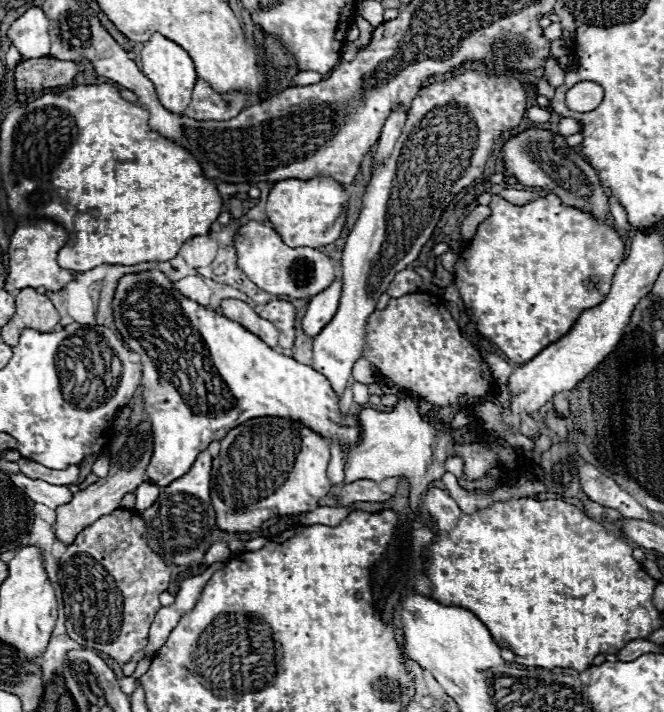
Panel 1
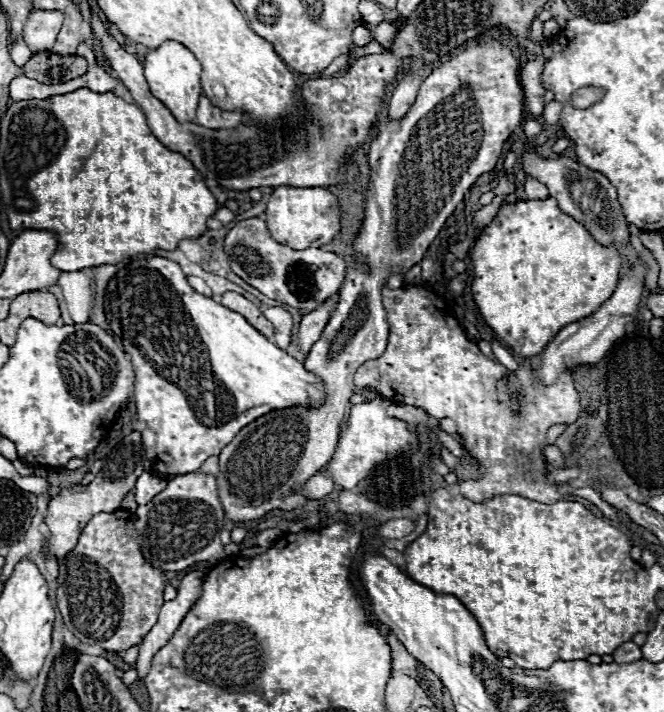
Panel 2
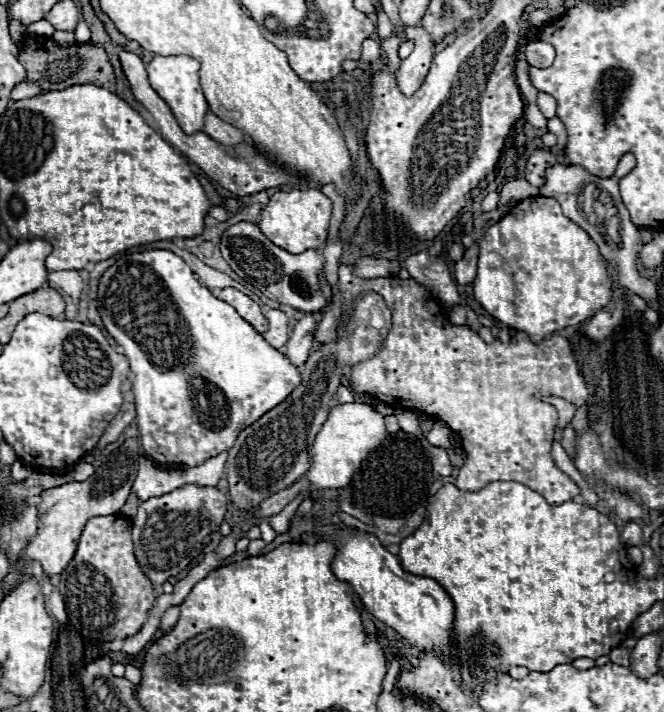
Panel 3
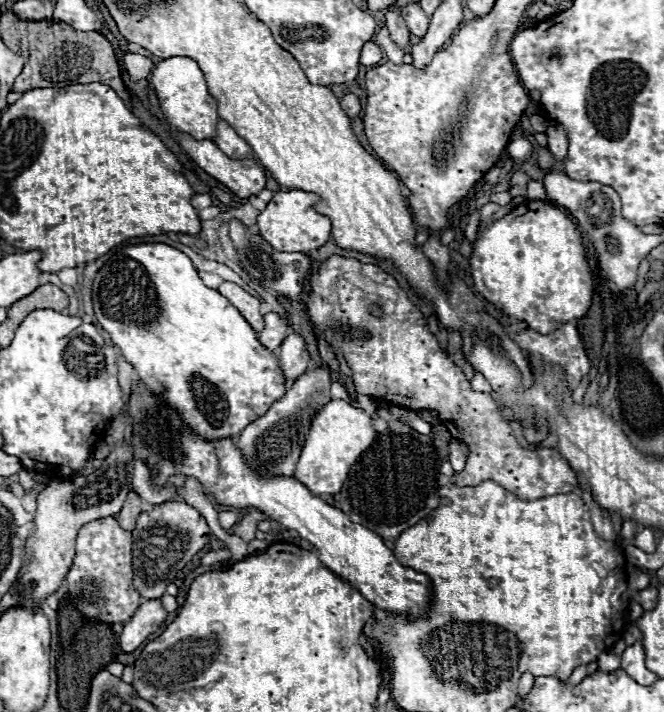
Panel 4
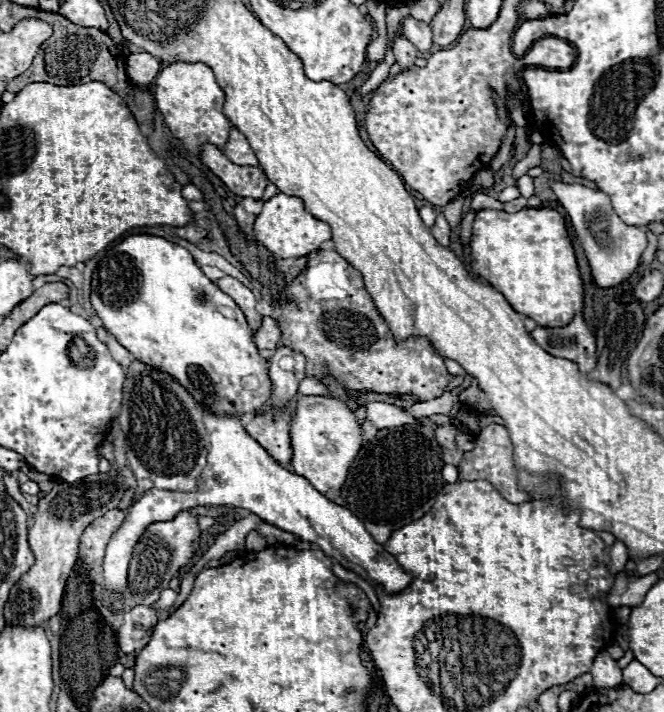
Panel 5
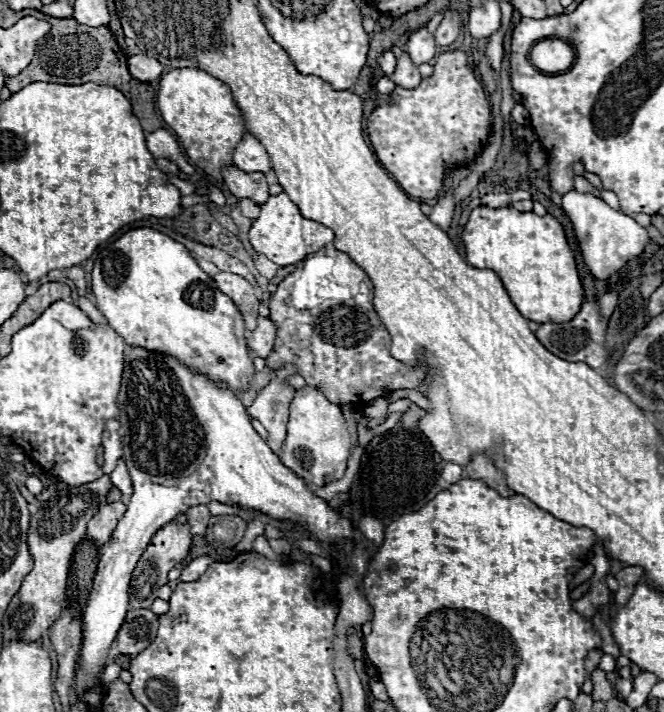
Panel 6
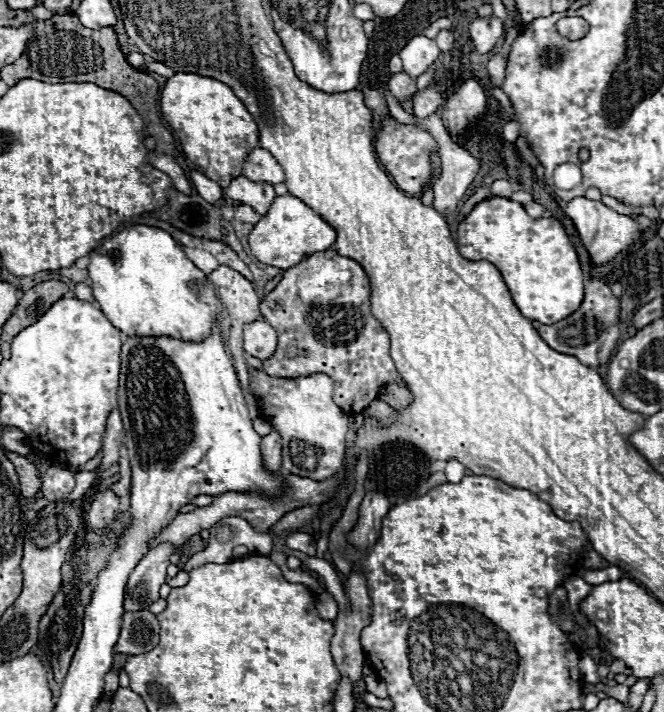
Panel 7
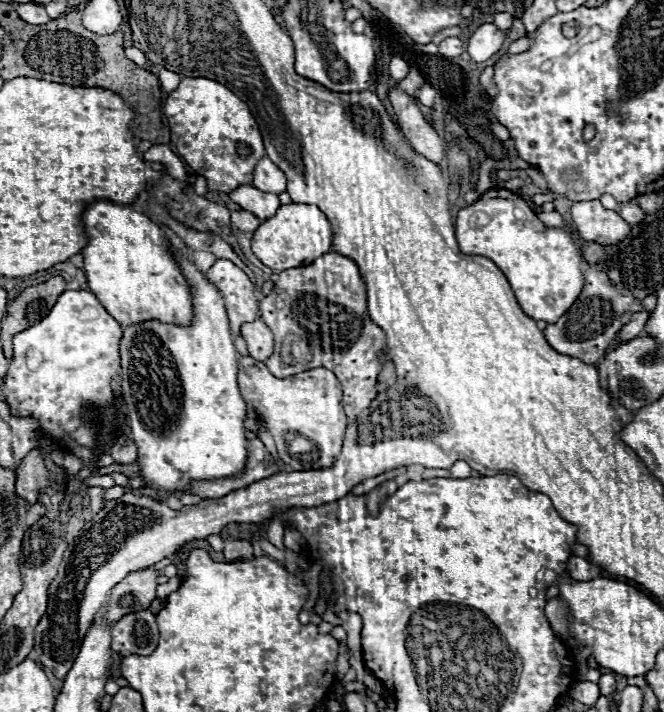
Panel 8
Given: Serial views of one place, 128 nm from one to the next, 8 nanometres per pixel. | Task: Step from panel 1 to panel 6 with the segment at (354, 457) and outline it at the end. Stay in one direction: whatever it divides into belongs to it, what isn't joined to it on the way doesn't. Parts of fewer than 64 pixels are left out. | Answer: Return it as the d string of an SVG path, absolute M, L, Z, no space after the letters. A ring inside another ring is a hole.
M306 386L302 390L296 390L290 402L288 436L284 440L280 454L284 466L290 468L296 476L306 480L308 484L326 486L344 476L350 450L352 450L352 440L340 406L328 402L318 388Z

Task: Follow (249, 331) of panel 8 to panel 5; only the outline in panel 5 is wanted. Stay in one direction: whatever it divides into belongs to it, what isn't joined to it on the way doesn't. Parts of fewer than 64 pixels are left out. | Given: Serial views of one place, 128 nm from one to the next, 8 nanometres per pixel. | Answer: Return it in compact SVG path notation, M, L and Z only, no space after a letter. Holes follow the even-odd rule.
M264 316L262 328L254 334L254 342L256 342L256 346L258 346L260 350L264 350L264 348L274 350L274 348L278 346L280 336L282 336L282 332L280 332L280 328L278 328L278 322L272 320L270 316Z

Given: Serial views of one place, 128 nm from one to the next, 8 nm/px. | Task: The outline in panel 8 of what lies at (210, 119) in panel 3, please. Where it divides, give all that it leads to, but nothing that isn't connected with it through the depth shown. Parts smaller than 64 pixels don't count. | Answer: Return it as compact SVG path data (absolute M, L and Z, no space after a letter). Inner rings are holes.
M262 158L252 174L252 186L262 192L280 194L286 190L286 176L284 172L268 158Z

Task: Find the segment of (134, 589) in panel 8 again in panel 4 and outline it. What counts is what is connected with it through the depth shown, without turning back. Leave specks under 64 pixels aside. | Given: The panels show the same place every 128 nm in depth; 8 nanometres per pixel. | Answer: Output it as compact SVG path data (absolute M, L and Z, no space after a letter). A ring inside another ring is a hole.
M182 498L148 506L140 512L136 528L132 530L132 566L134 566L134 588L144 600L162 596L166 586L174 580L176 572L182 570L192 556L196 556L206 544L212 542L212 532L202 514L188 506Z

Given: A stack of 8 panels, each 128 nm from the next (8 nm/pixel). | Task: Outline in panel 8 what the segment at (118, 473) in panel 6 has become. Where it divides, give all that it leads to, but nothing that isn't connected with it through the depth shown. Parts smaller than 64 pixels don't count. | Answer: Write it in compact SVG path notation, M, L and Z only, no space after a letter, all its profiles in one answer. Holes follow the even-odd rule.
M125 435L120 436L109 454L118 464L132 464L137 459L137 448L134 442Z

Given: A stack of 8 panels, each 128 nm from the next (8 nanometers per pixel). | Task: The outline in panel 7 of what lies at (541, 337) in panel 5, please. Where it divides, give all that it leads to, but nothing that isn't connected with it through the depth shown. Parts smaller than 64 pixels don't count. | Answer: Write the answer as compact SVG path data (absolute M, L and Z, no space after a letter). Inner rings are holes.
M586 280L586 296L580 304L580 308L556 322L556 324L542 324L538 328L538 334L542 336L542 340L556 352L560 354L568 354L568 356L574 356L578 358L582 364L586 366L602 366L602 364L608 364L610 356L612 356L612 350L616 348L616 342L618 342L618 312L620 312L620 300L612 296L608 284L600 282L600 280Z

